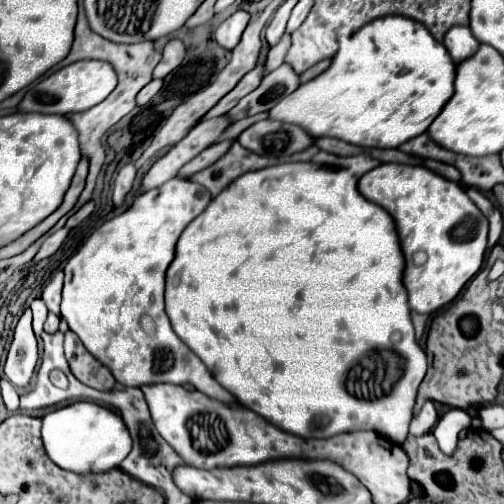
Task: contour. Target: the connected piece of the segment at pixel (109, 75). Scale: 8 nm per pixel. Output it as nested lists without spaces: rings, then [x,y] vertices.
[[[79,60],[73,62],[55,74],[47,76],[45,80],[33,84],[25,98],[19,104],[21,112],[41,112],[41,114],[69,114],[69,112],[83,112],[95,106],[97,102],[105,100],[107,94],[115,88],[117,74],[111,64],[103,60]]]

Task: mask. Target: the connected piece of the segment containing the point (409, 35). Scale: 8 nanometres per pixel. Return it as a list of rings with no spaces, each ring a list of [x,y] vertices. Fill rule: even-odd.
[[[383,16],[343,42],[331,66],[275,104],[269,118],[297,124],[309,136],[331,136],[361,148],[399,148],[435,120],[451,96],[453,78],[455,62],[421,22]]]

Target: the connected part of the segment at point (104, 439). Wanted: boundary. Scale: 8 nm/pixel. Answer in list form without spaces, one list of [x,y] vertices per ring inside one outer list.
[[[75,402],[43,416],[43,444],[47,456],[63,470],[75,474],[103,474],[119,468],[131,452],[131,436],[123,420],[95,402]]]

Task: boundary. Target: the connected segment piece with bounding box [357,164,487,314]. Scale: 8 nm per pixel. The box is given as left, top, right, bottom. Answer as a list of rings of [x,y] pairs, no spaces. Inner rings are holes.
[[[381,164],[363,174],[357,188],[367,200],[385,208],[395,220],[405,256],[403,284],[407,288],[411,310],[433,314],[449,304],[461,292],[465,282],[479,272],[487,246],[487,218],[469,200],[461,184],[445,180],[423,166]],[[417,252],[425,252],[427,256],[419,266],[413,260]]]

